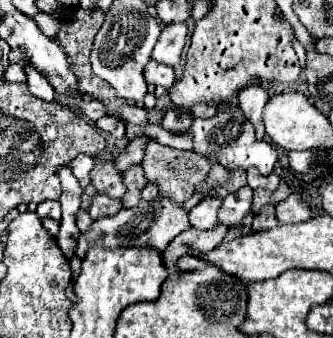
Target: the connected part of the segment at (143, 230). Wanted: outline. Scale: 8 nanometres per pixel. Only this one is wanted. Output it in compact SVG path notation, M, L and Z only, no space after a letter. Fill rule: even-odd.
M156 199L156 203L140 201L138 207L132 209L120 209L112 217L102 217L92 223L92 229L88 233L82 233L78 237L76 255L84 255L88 247L152 247L162 251L178 233L190 229L188 225L188 211L182 207L176 207L164 199Z

